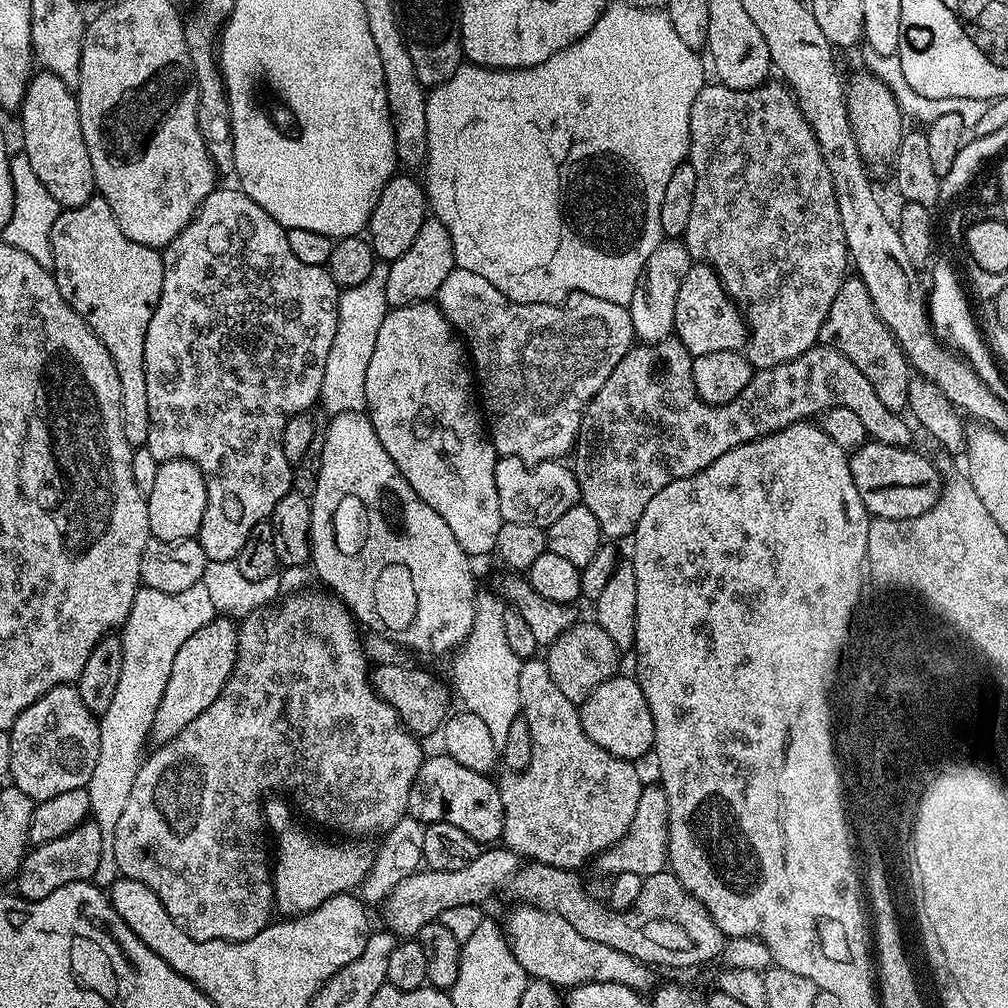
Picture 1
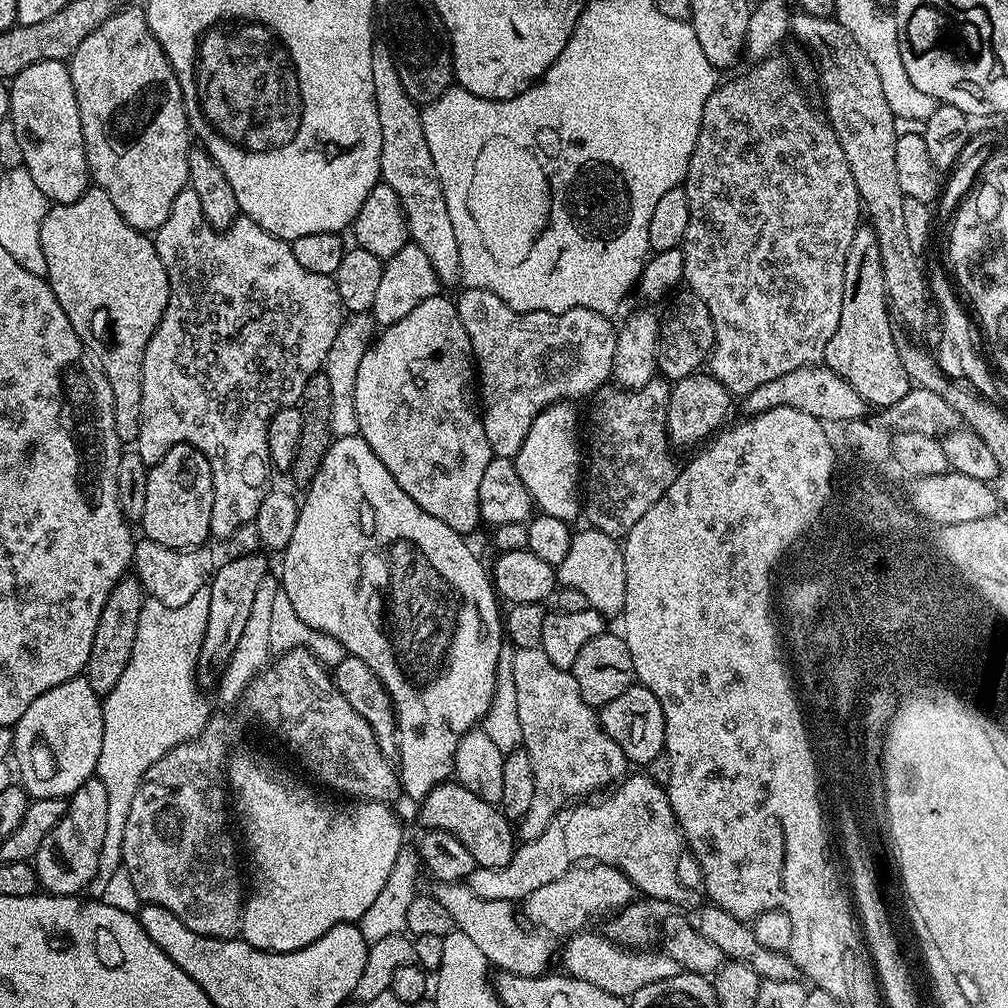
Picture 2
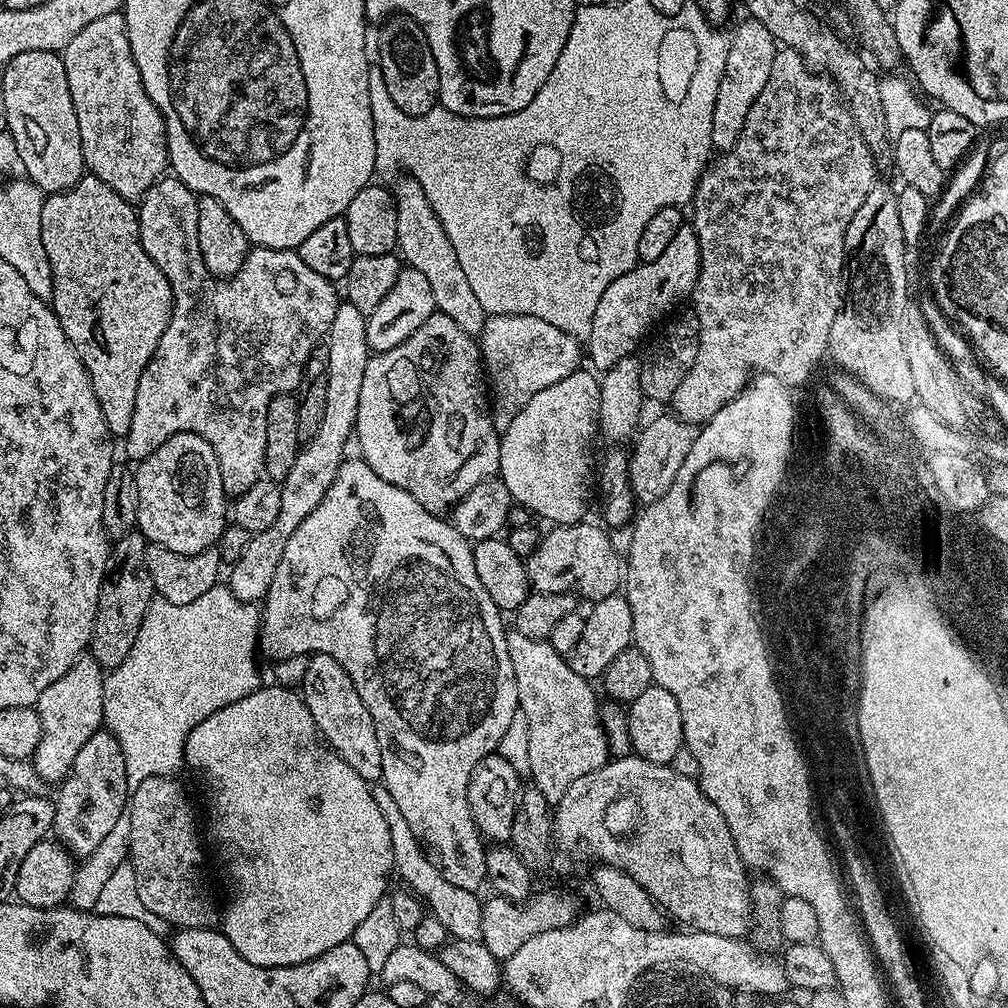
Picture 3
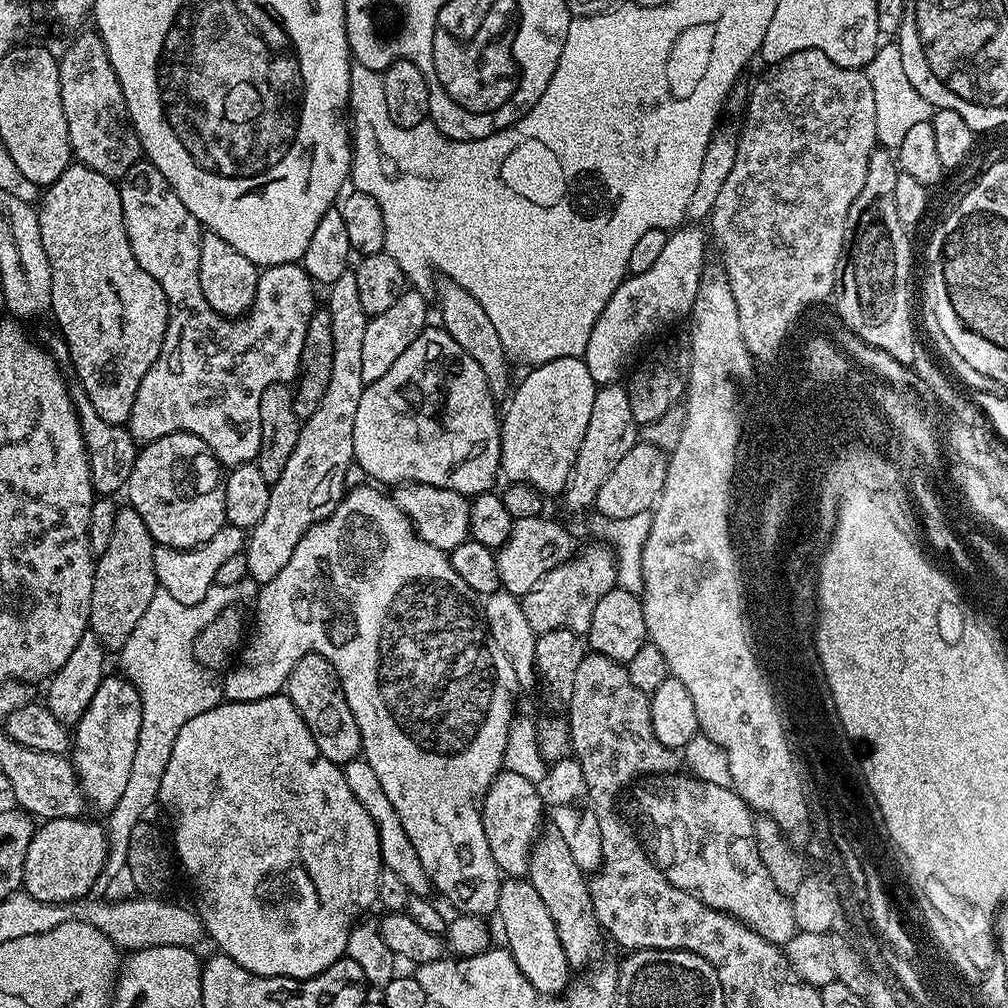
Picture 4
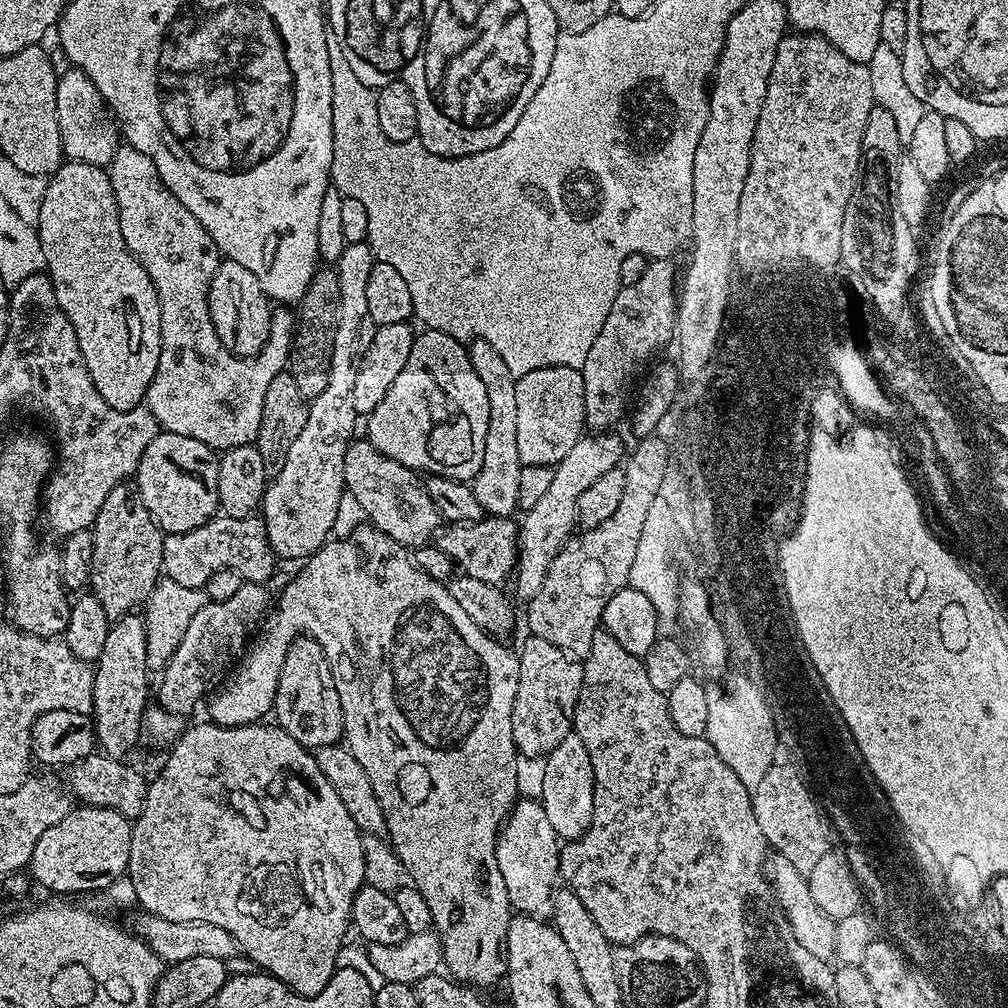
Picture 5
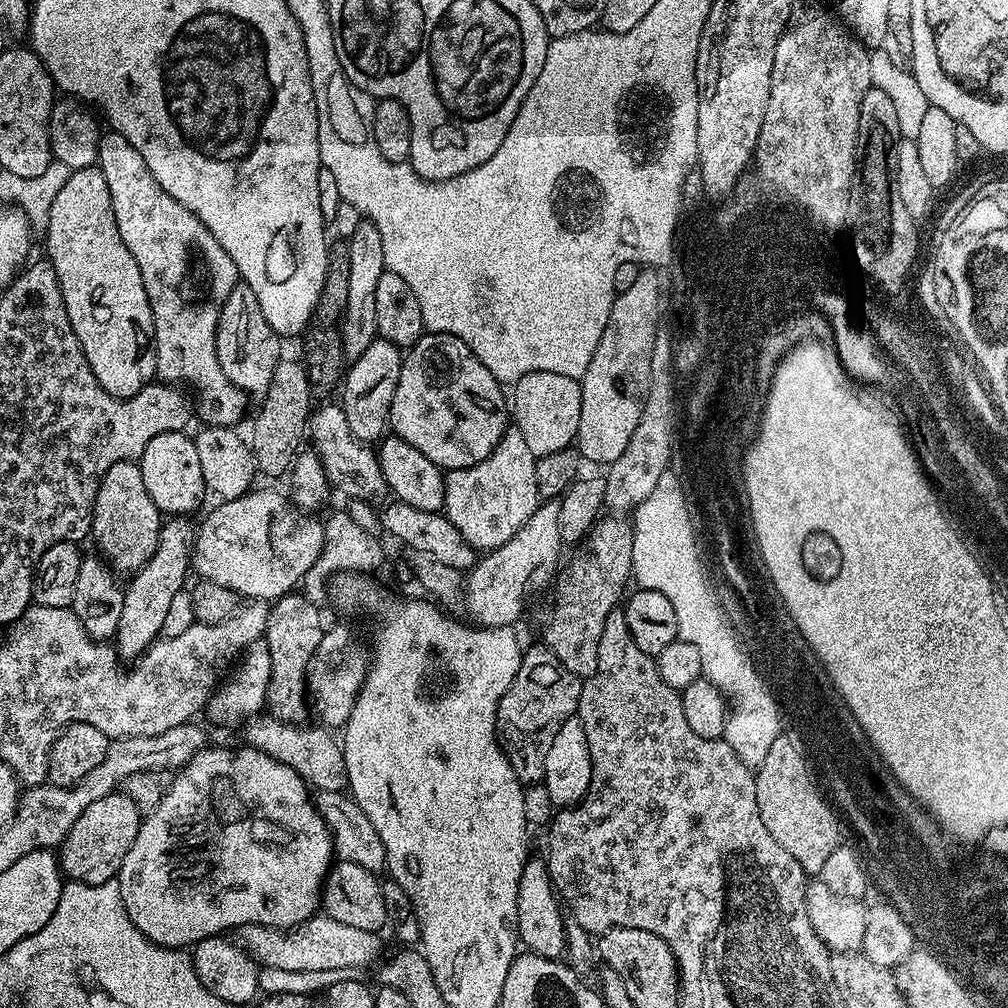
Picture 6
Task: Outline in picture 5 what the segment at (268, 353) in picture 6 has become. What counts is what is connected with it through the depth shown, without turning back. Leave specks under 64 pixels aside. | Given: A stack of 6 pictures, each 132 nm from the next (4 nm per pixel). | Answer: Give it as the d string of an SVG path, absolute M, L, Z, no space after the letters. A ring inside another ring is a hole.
M227 258L221 259L210 282L208 309L214 330L230 354L254 356L262 350L270 334L274 308L262 290L262 282L258 282L258 278L254 278L246 266L238 266L238 262Z

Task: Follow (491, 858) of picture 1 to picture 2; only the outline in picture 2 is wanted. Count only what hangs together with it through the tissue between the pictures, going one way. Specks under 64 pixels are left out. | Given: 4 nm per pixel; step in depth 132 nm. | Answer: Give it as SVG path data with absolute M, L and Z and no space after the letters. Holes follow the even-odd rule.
M629 774L615 785L607 794L601 795L597 804L584 804L588 802L576 802L571 806L565 806L557 812L556 816L546 826L546 830L542 834L538 834L536 840L523 841L517 847L516 853L512 855L510 862L501 868L475 868L473 872L468 875L466 881L470 890L474 890L474 894L478 894L478 898L490 898L491 900L511 900L513 902L523 902L528 899L530 894L534 894L534 890L540 889L541 886L546 886L550 882L558 882L558 878L562 878L572 868L583 865L585 862L599 862L607 864L610 868L616 868L624 877L631 880L632 887L637 893L645 892L645 897L658 900L661 902L669 902L668 900L676 900L680 896L680 848L685 847L684 837L680 830L680 823L676 821L674 810L670 806L670 798L666 791L665 785L659 784L657 780L652 780L647 774Z

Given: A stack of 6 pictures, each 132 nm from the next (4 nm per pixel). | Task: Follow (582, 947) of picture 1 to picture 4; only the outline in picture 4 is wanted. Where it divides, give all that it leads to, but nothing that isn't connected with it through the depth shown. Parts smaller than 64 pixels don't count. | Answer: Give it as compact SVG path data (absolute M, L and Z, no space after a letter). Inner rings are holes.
M357 758L343 765L343 770L346 783L349 784L350 790L354 790L354 798L358 798L362 806L366 806L370 818L374 820L374 826L378 832L381 865L399 877L411 895L428 896L433 891L433 886L426 874L426 869L422 867L422 861L418 858L418 850L410 846L410 838L406 838L406 830L402 830L402 818L398 818L398 810L394 810L386 790L382 790L382 782L378 782L378 774L374 774L370 762Z

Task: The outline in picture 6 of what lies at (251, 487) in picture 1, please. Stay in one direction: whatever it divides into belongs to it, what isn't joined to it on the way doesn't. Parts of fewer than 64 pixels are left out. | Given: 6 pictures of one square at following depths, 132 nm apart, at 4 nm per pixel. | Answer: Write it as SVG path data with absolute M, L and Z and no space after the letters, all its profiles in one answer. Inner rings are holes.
M108 130L101 135L96 164L106 178L106 186L110 186L118 234L122 234L126 250L134 254L134 262L142 270L154 318L157 377L173 386L194 385L198 392L196 410L205 425L239 425L250 400L222 373L216 353L220 311L238 282L230 254L218 246L218 238L202 226L199 218L158 186L142 154L122 134Z

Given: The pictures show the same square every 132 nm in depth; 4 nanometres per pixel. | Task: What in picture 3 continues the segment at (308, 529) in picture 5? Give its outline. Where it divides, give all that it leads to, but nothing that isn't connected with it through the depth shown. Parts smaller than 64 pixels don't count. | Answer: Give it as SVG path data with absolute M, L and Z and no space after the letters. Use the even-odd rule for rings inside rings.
M347 302L340 303L326 337L326 347L328 385L322 426L318 428L318 434L314 434L314 438L307 440L301 447L298 458L294 458L290 474L286 474L286 478L280 484L282 503L278 509L278 518L266 530L252 534L250 542L246 542L242 558L238 558L238 562L234 562L226 572L226 587L232 591L234 598L247 604L263 601L270 590L270 582L274 582L278 562L282 562L282 550L286 550L286 542L290 542L290 534L294 534L294 530L298 530L298 526L306 522L310 510L314 510L314 506L318 506L318 502L326 498L330 482L334 482L341 464L346 459L344 455L346 442L354 434L358 414L358 394L362 394L362 377L366 374L370 355L366 338L366 314L358 310L358 306Z

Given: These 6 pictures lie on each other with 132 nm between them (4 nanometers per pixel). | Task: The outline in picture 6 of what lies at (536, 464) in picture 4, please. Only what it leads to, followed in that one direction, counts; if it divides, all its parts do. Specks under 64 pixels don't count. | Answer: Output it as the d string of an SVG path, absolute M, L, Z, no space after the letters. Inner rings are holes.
M564 370L555 372L531 372L516 381L514 391L510 396L510 408L514 413L515 427L522 430L522 438L526 438L530 450L536 457L542 457L546 454L554 454L554 450L562 450L569 447L576 440L576 431L578 430L578 422L582 414L582 390L580 389L580 381L574 375Z

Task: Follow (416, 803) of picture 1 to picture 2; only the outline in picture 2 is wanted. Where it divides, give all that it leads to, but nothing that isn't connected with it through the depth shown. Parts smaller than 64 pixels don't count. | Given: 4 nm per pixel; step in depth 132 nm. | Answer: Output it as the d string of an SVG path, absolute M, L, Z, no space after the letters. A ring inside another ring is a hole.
M445 782L429 790L428 795L419 801L420 820L428 828L437 828L437 833L449 832L474 858L477 868L501 868L510 862L518 847L518 836L513 821L504 815L497 805L478 798L466 786L458 782Z

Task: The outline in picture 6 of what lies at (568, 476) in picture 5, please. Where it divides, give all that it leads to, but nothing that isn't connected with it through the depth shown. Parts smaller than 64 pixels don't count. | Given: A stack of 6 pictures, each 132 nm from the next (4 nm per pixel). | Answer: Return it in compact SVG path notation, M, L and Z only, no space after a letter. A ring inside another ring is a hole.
M541 503L540 507L534 510L531 518L524 523L522 530L518 530L518 534L514 534L514 538L510 538L510 542L481 555L472 565L466 576L466 608L468 604L468 612L473 616L471 619L477 625L485 628L507 628L515 625L517 623L515 620L524 612L524 603L528 600L528 591L531 588L544 588L548 583L549 587L553 583L558 572L556 563L560 560L560 548L562 549L562 541L558 534L559 509L559 503Z

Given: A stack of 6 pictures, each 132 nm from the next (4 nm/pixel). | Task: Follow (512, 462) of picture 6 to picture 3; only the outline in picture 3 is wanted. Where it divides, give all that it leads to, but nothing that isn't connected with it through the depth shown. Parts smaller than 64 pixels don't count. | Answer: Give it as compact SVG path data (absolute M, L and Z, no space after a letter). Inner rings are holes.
M411 178L400 180L394 187L396 209L398 210L398 242L396 247L403 263L409 268L419 270L430 282L430 291L434 294L436 311L454 318L454 326L474 338L484 329L486 313L478 303L478 297L462 270L460 256L454 254L452 240L446 238L446 230L436 217L436 210L430 206L428 193L422 190L420 183Z

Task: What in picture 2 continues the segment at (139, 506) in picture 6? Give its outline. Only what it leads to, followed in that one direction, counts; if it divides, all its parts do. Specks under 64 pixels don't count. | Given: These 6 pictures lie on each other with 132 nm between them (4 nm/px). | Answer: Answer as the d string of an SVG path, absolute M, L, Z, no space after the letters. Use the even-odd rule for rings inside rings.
M126 574L114 590L110 590L106 606L102 606L102 618L98 618L98 630L94 630L94 646L90 646L86 669L90 686L94 686L101 698L118 686L118 678L122 678L122 670L126 670L126 662L130 662L130 650L134 650L134 638L138 634L138 614L142 614L145 599L146 593L139 580L135 575Z

